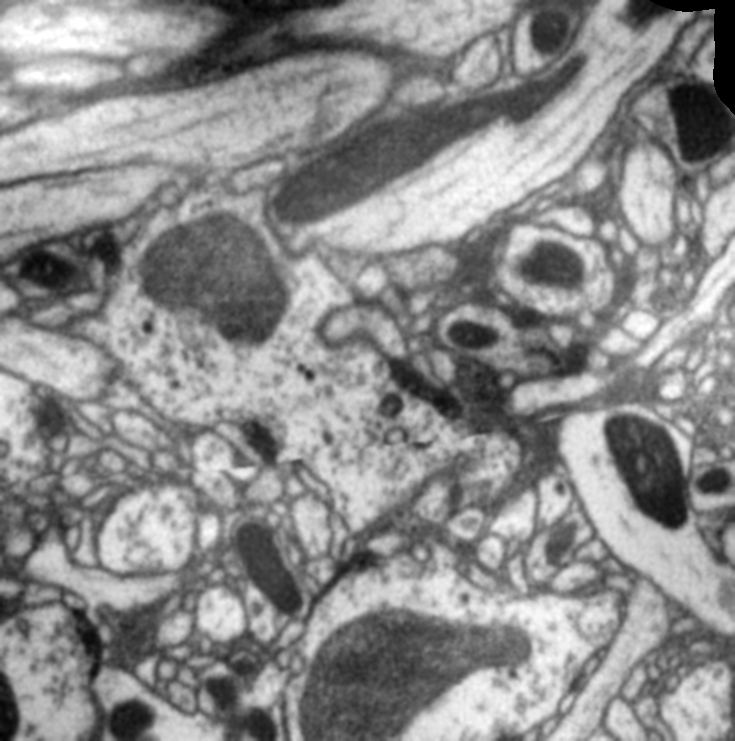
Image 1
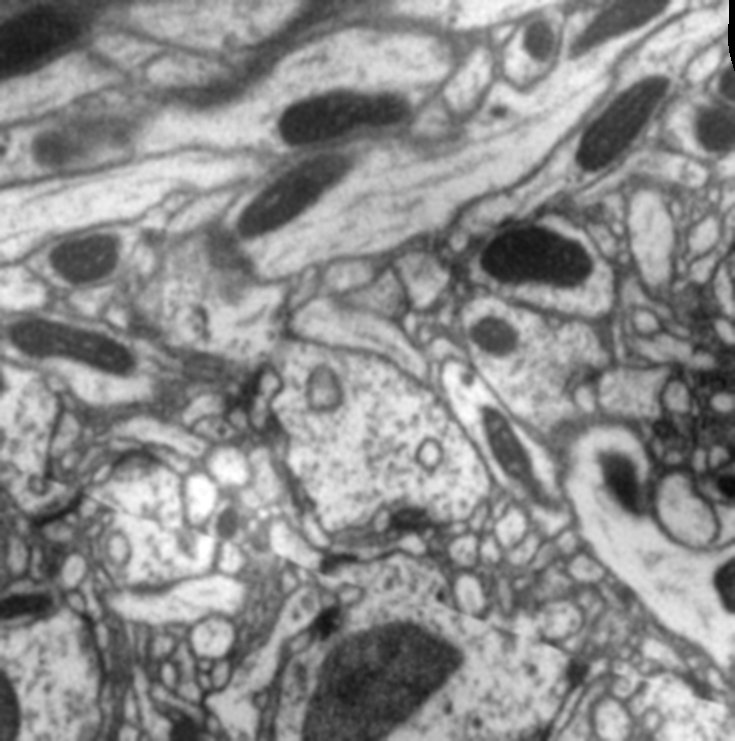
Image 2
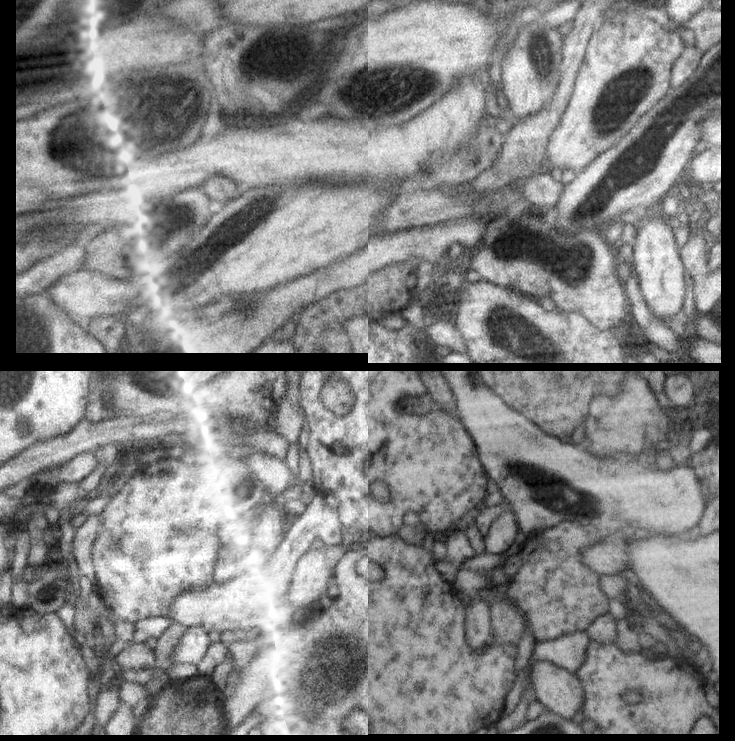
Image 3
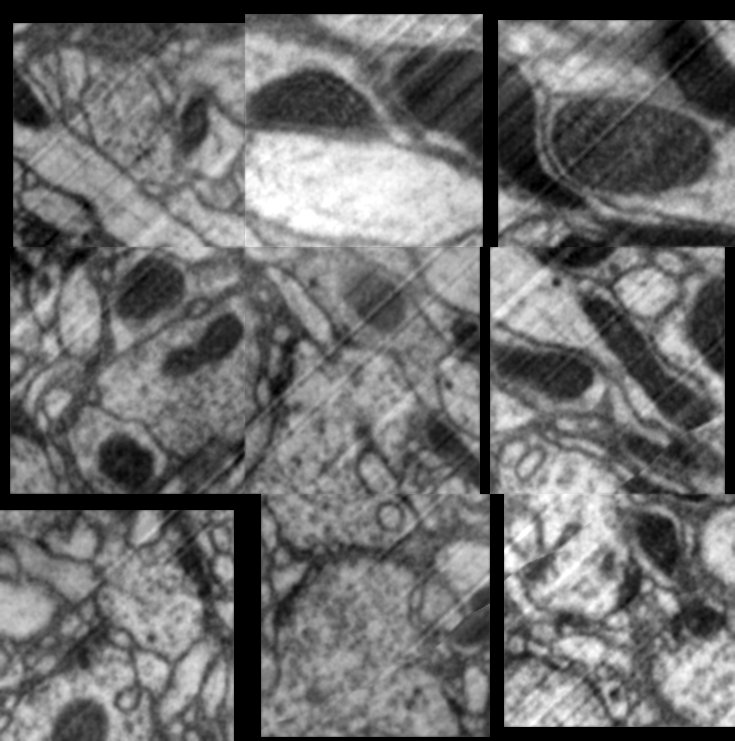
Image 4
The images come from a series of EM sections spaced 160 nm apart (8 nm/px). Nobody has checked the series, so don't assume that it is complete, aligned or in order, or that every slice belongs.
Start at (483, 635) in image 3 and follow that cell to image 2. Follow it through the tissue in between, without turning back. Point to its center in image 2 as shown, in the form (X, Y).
(467, 588)

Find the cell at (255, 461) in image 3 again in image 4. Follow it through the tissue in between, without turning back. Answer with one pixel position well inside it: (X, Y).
(448, 493)

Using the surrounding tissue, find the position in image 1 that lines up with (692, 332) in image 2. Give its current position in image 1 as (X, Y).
(696, 339)

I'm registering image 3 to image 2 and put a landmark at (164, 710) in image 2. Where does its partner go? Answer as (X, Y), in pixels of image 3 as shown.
(150, 708)

